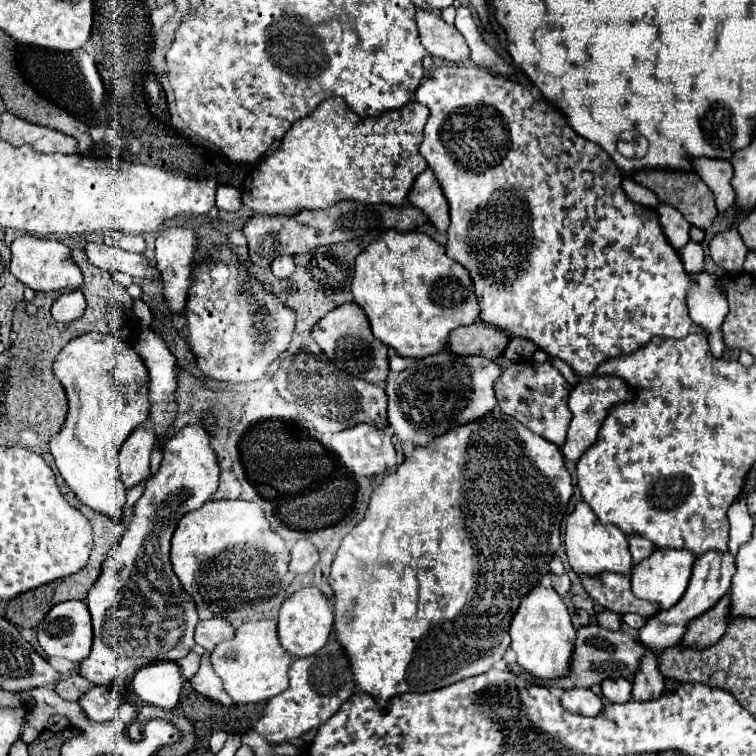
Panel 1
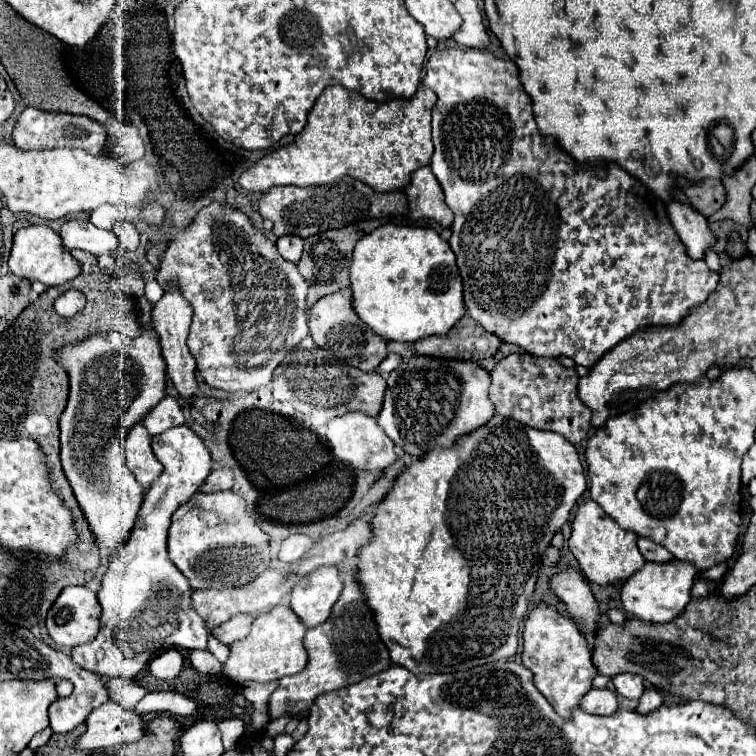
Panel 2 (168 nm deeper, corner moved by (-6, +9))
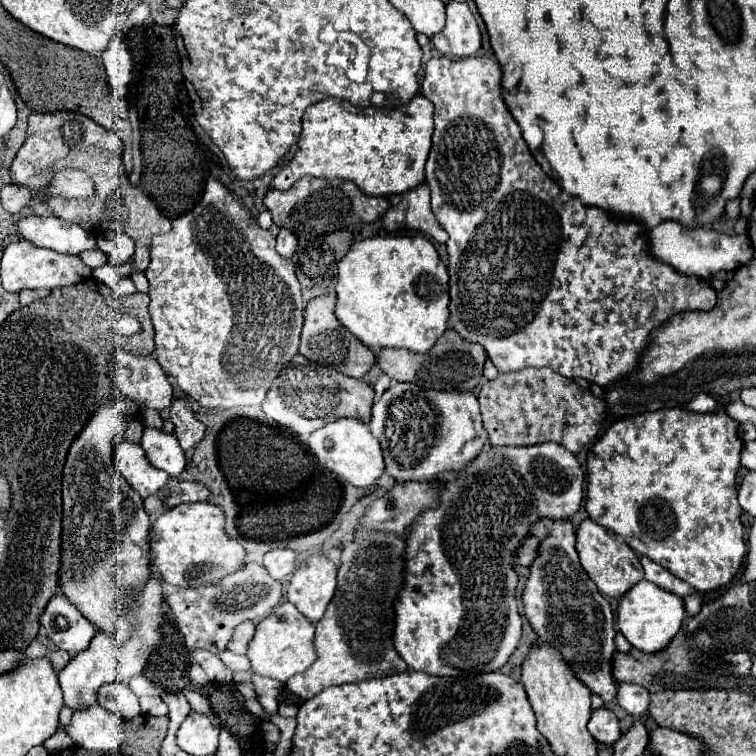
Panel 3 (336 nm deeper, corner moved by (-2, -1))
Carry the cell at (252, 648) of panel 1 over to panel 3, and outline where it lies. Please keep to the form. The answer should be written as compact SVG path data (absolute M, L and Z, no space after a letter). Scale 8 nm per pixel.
M282 602L274 614L256 624L256 634L248 646L246 656L252 662L252 672L286 682L290 676L300 674L316 660L314 650L314 624L296 610L292 602Z

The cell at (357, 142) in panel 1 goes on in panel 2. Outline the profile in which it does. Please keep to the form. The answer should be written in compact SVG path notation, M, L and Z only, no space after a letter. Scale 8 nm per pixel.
M328 86L316 100L308 122L294 142L280 146L260 158L240 176L240 186L248 192L264 194L276 184L324 186L344 176L362 180L376 192L402 190L414 170L426 166L432 156L430 114L436 94L418 88L412 98L390 98L384 104L366 100L344 86Z

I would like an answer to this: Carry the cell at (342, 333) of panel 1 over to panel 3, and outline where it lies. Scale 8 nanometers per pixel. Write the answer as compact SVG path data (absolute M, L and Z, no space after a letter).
M326 294L306 304L302 342L298 352L312 362L330 366L336 372L342 372L350 378L362 378L376 364L376 358L360 340L356 340L352 334L348 334L348 330L344 330L344 326L340 326L338 318L334 316L334 300L336 300L334 294Z

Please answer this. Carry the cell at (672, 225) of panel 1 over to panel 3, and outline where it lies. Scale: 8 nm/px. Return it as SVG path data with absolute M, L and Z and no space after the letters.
M664 222L664 224L658 224L656 228L652 228L648 232L648 252L656 260L670 264L672 268L680 270L682 274L698 276L698 278L710 278L710 274L716 274L720 270L732 272L732 270L744 266L754 256L752 242L744 234L728 236L728 234L720 234L716 230L706 230L706 228L688 230L688 228L680 226L678 222Z

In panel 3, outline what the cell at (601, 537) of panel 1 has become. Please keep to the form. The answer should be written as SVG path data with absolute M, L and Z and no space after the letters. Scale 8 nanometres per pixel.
M586 518L576 530L576 550L580 554L580 562L582 562L584 570L588 572L592 582L598 586L598 590L602 594L606 594L606 596L622 598L636 582L640 582L644 578L644 570L642 570L640 558L624 542L624 538L620 538L612 530L592 522L590 518Z

